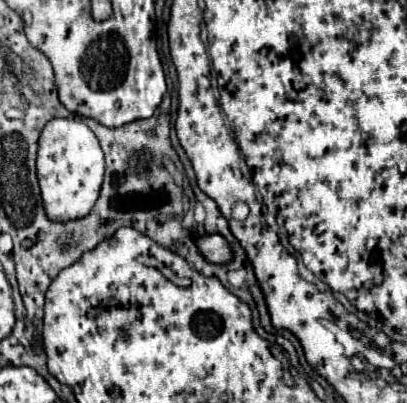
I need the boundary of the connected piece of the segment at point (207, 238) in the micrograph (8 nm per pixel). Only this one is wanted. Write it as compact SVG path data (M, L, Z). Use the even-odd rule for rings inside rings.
M201 235L197 239L197 247L203 253L203 257L211 263L227 263L231 261L231 249L225 237L221 235Z

